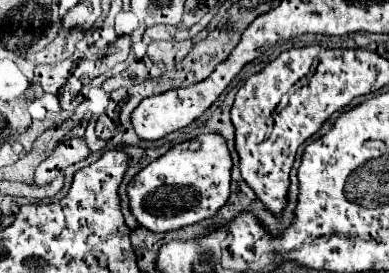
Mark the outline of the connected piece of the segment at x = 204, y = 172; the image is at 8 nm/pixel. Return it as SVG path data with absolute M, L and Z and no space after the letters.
M216 133L198 135L174 145L168 153L154 159L128 183L130 213L138 225L154 233L180 229L184 225L212 217L230 197L232 159L226 143Z

